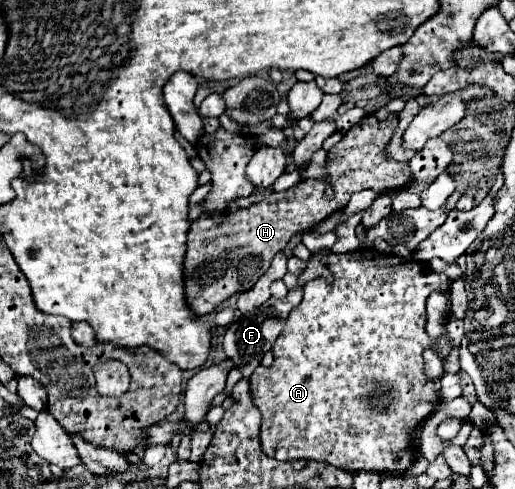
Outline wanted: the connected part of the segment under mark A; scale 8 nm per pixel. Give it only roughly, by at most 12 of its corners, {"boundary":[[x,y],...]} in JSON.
{"boundary":[[326,257],[250,377],[262,451],[398,471],[426,263]]}

